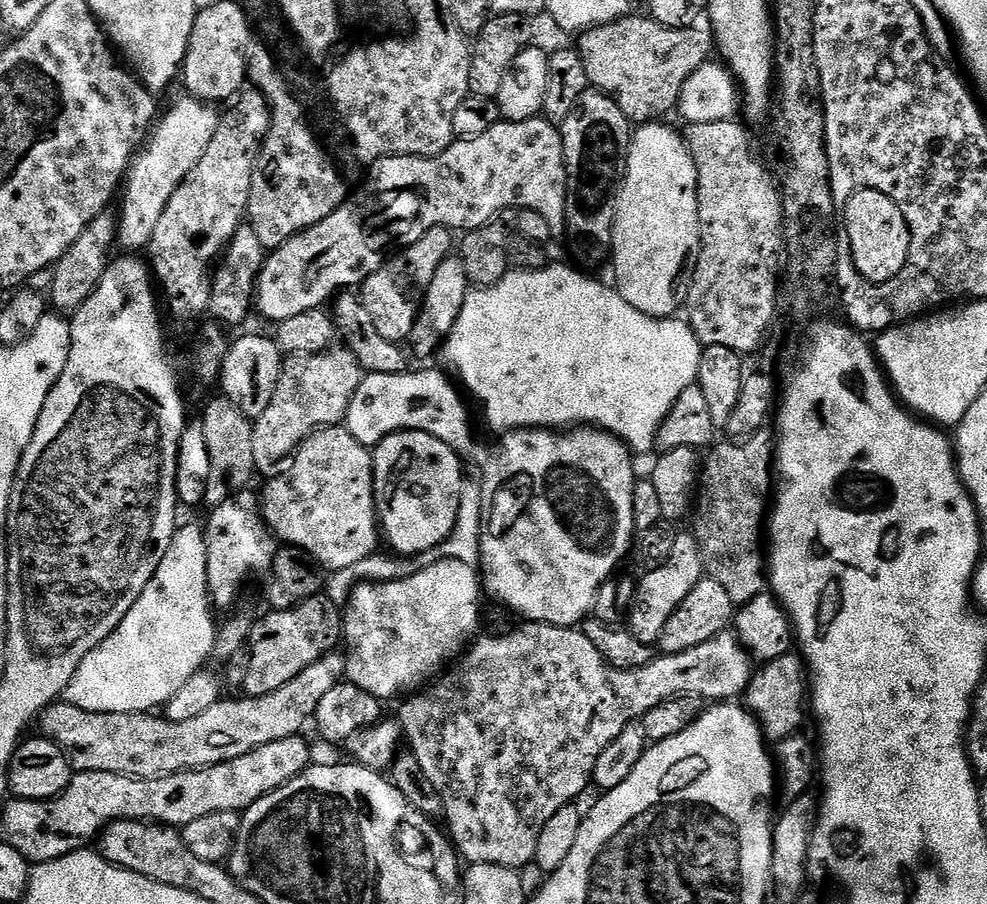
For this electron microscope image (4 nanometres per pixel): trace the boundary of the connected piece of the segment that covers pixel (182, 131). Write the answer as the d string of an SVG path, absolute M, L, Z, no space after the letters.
M195 98L187 99L178 101L165 116L163 113L159 117L150 139L128 169L126 183L122 188L124 205L118 211L118 244L121 249L147 249L148 243L154 238L158 221L162 219L162 213L170 198L174 198L174 190L178 190L190 170L198 166L202 154L206 154L206 146L210 146L218 130L221 113L215 112L211 103Z

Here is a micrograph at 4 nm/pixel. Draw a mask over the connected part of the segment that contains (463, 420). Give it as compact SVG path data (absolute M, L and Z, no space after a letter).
M432 368L425 372L412 371L405 370L398 374L370 372L361 379L348 411L346 427L350 434L354 434L358 442L375 446L396 432L425 432L446 442L446 446L467 458L475 450L476 440L472 437L472 420L468 417L461 389L447 371L435 372Z

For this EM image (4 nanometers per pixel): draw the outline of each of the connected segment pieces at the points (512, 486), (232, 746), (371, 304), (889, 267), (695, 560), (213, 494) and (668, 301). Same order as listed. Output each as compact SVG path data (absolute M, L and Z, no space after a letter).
M576 426L571 430L549 430L547 428L518 428L510 432L503 433L499 437L500 444L492 444L489 448L480 448L476 452L476 464L480 467L480 488L484 491L484 529L480 532L480 564L478 563L479 571L482 573L482 588L485 593L488 592L497 600L500 604L505 604L512 612L517 612L518 615L524 616L525 621L535 622L538 624L553 624L559 628L575 628L583 625L584 621L589 619L593 615L596 599L600 593L602 585L617 575L620 563L628 556L628 551L633 551L634 541L637 539L638 533L636 530L636 481L638 479L638 473L636 468L632 465L632 459L634 459L634 453L627 444L624 443L620 437L615 436L612 432L606 432L599 426Z
M340 650L328 652L302 670L298 678L290 678L286 686L270 694L245 695L244 700L222 698L198 718L186 718L186 722L159 720L152 712L87 712L73 704L57 702L41 710L39 735L53 740L63 750L76 772L109 772L157 780L159 776L230 762L250 754L250 750L258 750L258 746L301 735L315 717L318 702L334 686L345 683L347 671L347 655Z
M435 235L423 236L417 244L413 244L403 254L397 255L397 260L389 259L383 268L365 280L358 295L363 300L374 326L378 326L378 334L390 342L400 344L412 335L412 327L416 321L416 313L420 310L424 293L434 279L434 270L438 270L441 257L436 256Z
M862 188L853 193L842 208L842 226L846 228L853 269L861 279L872 282L871 285L886 284L904 268L911 242L911 225L906 222L898 204L881 191Z
M691 531L679 533L674 542L674 550L664 564L657 564L647 569L644 577L639 577L636 586L636 601L632 604L632 612L626 621L627 627L638 638L638 642L659 645L662 632L678 606L682 606L690 590L705 579L704 559L695 535Z
M226 398L212 400L204 408L204 433L206 446L210 446L210 478L208 479L208 494L206 497L209 505L221 504L226 497L249 487L252 472L257 471L254 462L254 434L252 433L253 421L234 402Z
M653 122L637 127L632 138L632 143L628 146L628 168L624 172L624 182L620 186L616 207L614 209L616 221L612 227L610 264L612 260L612 268L616 271L616 280L614 279L616 291L622 294L622 298L626 298L626 302L630 302L630 306L634 306L634 310L642 310L642 314L646 314L647 316L672 318L677 315L676 283L679 282L680 275L684 272L684 267L686 267L687 264L689 267L694 254L699 253L700 250L700 211L698 210L698 170L696 169L696 163L690 154L688 144L684 140L683 135L681 135L679 131L675 132L674 129L667 128L666 125L667 123L664 122Z

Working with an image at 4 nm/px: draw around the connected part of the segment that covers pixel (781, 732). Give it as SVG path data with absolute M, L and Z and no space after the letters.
M790 651L782 654L782 658L774 658L774 662L760 664L753 671L746 693L746 707L756 717L769 741L775 742L801 731L805 727L804 708L806 712L809 704L810 673L803 655Z

